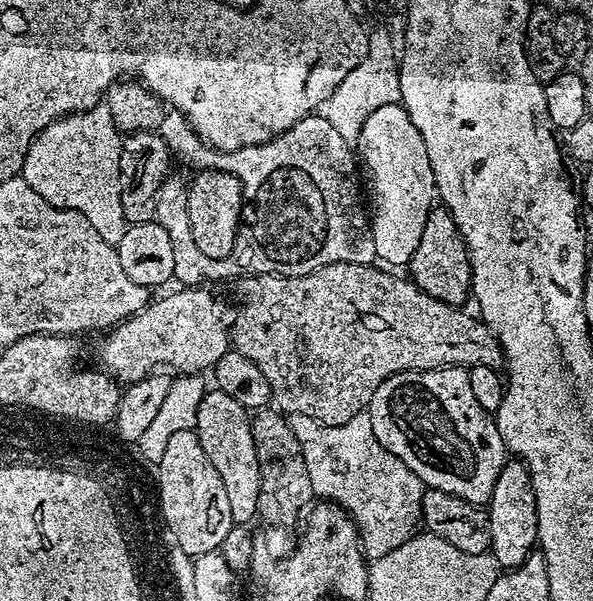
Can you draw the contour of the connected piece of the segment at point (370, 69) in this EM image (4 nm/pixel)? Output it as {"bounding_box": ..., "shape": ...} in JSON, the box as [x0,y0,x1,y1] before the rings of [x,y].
{"bounding_box":[323,26,401,144],"shape":[[[383,26],[371,28],[368,36],[368,52],[343,82],[326,101],[323,114],[331,122],[331,126],[342,135],[343,140],[355,144],[362,133],[363,125],[367,119],[379,110],[381,106],[396,104],[401,98],[399,84],[400,63],[399,52],[390,32]]]}

